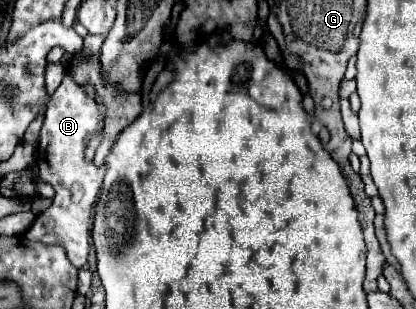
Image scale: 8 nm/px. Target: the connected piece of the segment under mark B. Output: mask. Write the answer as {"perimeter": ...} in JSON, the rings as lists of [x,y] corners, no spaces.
{"perimeter":[[[66,73],[60,87],[48,101],[46,119],[40,131],[36,147],[36,163],[40,169],[40,179],[56,189],[52,205],[36,217],[32,227],[24,233],[28,241],[40,241],[46,245],[60,245],[66,249],[68,259],[74,267],[82,267],[88,257],[88,245],[92,235],[92,209],[98,199],[102,179],[106,175],[106,165],[96,167],[94,161],[86,161],[84,149],[86,139],[98,131],[102,115],[98,105],[84,93],[84,89],[74,83]]]}

